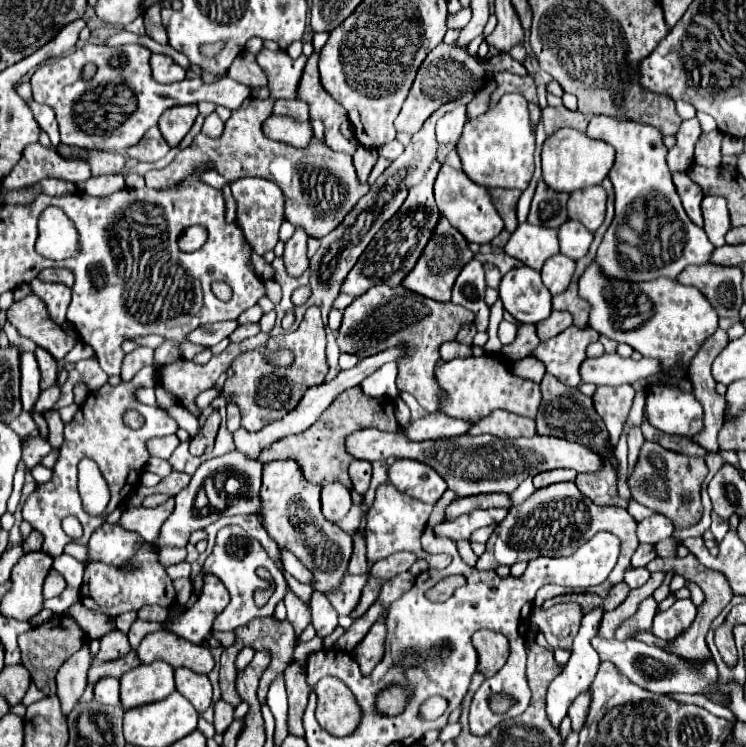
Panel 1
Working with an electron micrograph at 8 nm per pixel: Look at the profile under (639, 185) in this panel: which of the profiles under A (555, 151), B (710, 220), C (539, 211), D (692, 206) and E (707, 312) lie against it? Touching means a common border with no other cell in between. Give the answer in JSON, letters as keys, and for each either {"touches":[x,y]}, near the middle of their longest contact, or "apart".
{"A":{"touches":[609,145]},"B":{"touches":[708,237]},"C":"apart","D":{"touches":[682,205]},"E":{"touches":[630,279]}}

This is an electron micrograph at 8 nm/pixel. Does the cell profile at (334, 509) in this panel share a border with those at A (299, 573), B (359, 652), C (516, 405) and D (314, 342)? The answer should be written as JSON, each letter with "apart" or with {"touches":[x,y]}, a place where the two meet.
{"A":"apart","B":"apart","C":"apart","D":"apart"}

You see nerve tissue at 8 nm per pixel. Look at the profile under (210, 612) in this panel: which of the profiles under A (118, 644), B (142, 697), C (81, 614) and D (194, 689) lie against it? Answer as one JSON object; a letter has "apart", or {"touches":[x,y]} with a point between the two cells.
{"A":"apart","B":"apart","C":"apart","D":"apart"}

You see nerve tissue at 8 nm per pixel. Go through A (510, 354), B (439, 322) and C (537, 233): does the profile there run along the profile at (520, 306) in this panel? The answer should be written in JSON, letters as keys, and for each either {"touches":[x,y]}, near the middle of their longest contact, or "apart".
{"A":{"touches":[528,323]},"B":"apart","C":{"touches":[530,267]}}

